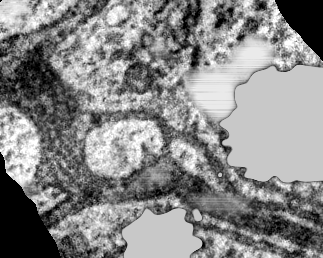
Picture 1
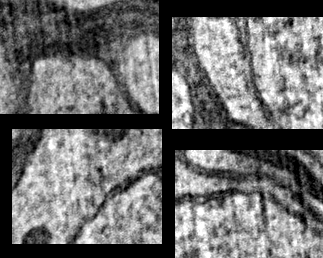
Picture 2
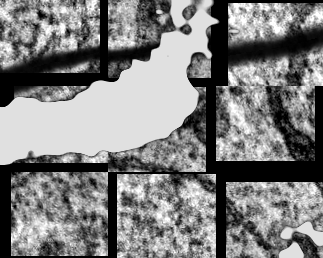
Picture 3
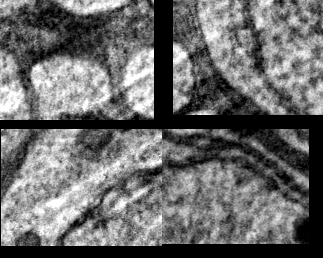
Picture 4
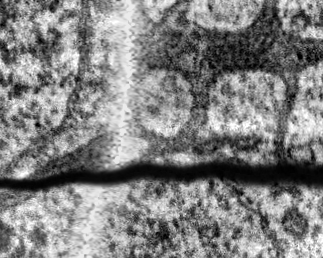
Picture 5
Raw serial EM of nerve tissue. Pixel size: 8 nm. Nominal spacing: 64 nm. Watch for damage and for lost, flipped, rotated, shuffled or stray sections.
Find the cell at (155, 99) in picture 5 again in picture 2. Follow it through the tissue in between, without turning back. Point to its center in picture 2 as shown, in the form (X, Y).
(148, 66)

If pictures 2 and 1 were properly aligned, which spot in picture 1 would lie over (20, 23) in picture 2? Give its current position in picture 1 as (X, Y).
(8, 68)

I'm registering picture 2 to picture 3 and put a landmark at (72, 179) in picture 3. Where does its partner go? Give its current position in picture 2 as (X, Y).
(266, 225)

